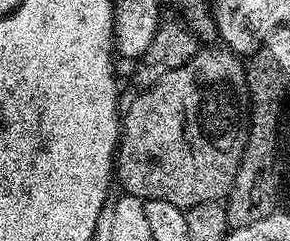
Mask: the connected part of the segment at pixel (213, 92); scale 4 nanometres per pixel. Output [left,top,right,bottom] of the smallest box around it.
[115,47,249,210]

